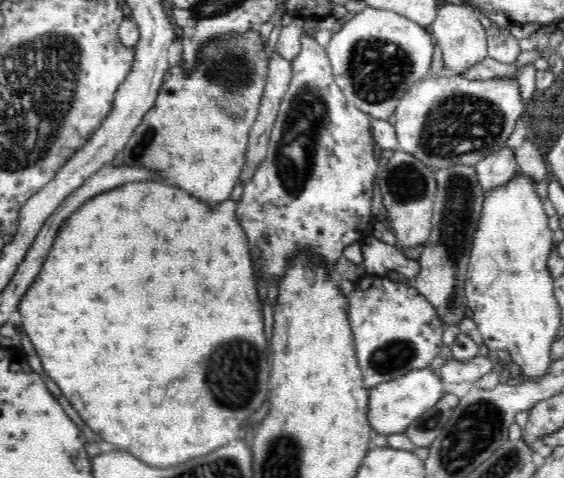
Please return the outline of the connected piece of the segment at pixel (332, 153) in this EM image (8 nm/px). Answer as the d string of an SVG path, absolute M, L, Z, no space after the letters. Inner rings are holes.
M303 34L300 37L300 52L296 55L296 58L289 61L290 67L290 77L288 84L288 91L285 91L281 95L280 101L278 101L277 106L277 116L273 121L272 131L268 140L267 145L267 154L266 157L260 162L258 169L255 169L254 175L249 179L249 181L245 184L245 188L243 189L243 194L241 195L241 199L236 206L236 217L238 217L238 221L240 221L240 226L244 229L245 235L248 235L248 241L250 241L250 247L252 247L252 259L254 259L254 265L256 265L256 269L262 269L262 273L264 273L264 279L266 277L272 277L272 279L276 279L276 277L280 277L280 270L284 269L285 259L288 258L289 254L292 254L294 250L298 247L302 246L312 246L316 251L320 254L323 254L325 258L328 260L328 264L330 264L333 268L333 265L336 263L336 260L340 259L345 254L345 250L352 244L360 243L363 238L369 233L372 228L372 224L374 221L374 217L372 216L370 209L372 209L372 195L374 195L374 184L377 181L377 173L379 171L379 164L376 162L374 158L374 145L373 137L371 136L371 117L366 115L366 113L361 112L355 105L352 105L341 92L341 89L337 86L337 83L334 81L334 76L332 73L332 68L329 67L329 59L328 54L325 52L322 44L314 38L313 36L308 36Z

